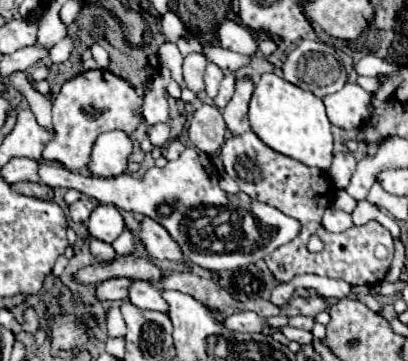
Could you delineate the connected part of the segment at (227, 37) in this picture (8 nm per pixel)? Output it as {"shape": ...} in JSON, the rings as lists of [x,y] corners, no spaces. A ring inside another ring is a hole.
{"shape":[[[222,20],[222,24],[218,26],[218,40],[222,48],[228,48],[232,52],[246,54],[246,56],[256,54],[256,40],[250,28],[240,26],[232,20]]]}

